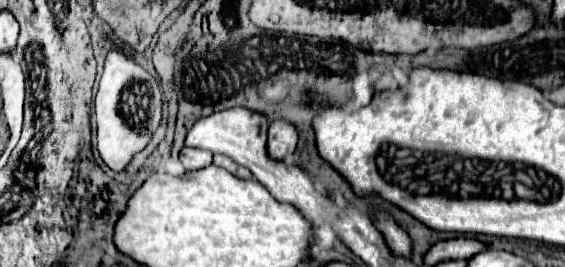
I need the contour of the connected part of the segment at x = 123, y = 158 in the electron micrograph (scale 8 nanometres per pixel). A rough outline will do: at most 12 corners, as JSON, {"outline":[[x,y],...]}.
{"outline":[[106,55],[96,93],[100,157],[114,173],[162,123],[160,81]]}

